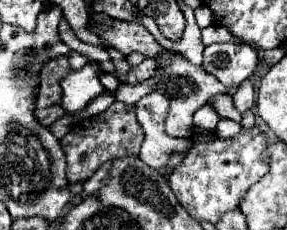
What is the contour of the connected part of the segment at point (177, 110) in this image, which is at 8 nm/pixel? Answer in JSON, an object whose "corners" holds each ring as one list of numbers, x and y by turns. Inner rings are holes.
{"corners":[[164,50,162,54,156,56,158,68,152,74,152,84,154,84,154,92,164,94,170,100,170,108,168,108,168,116,164,120,166,126,166,134,168,136,180,136,180,138,190,138,192,134,192,116,198,108,202,108,212,96,216,94,233,95,236,88,224,88,218,80,214,80,214,76,210,76,202,66,192,64,190,60,186,60,184,56,172,52,172,50]]}

